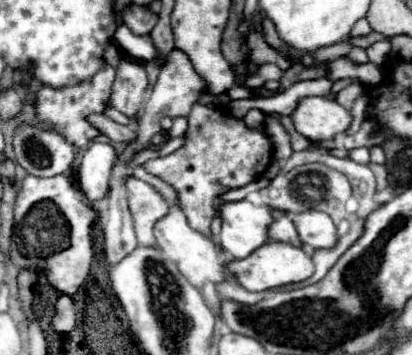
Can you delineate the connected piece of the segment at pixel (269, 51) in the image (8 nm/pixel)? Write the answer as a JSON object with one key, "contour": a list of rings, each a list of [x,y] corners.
{"contour":[[[251,31],[249,37],[247,37],[247,45],[249,45],[249,51],[251,51],[251,61],[257,63],[257,65],[263,65],[263,63],[275,63],[279,69],[287,71],[289,69],[289,61],[285,57],[281,57],[271,45],[267,45],[267,41],[259,35],[259,31]]]}

